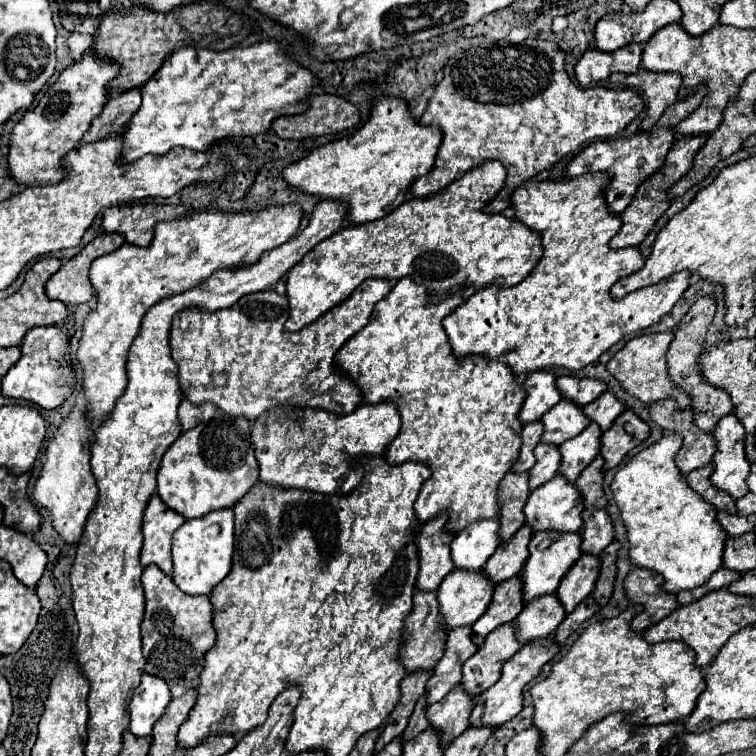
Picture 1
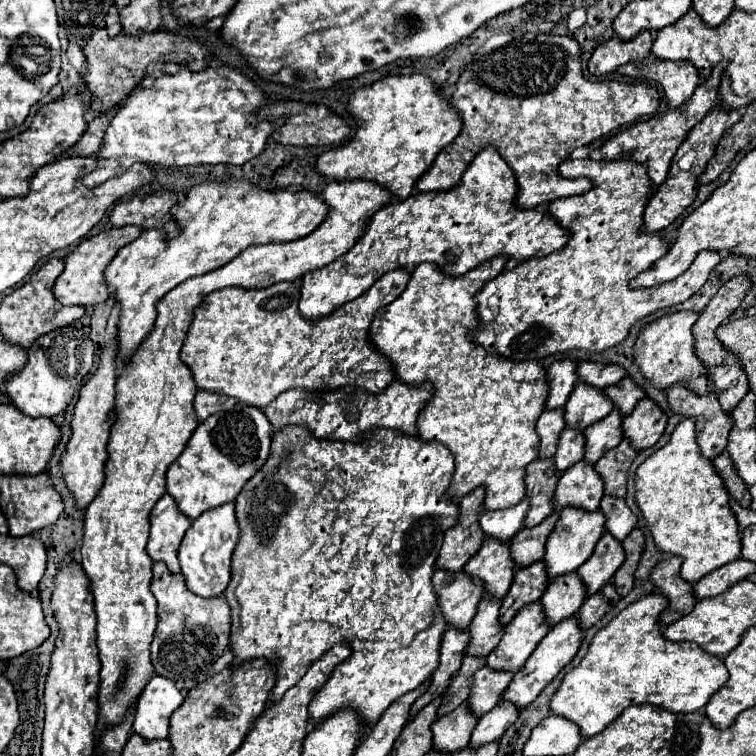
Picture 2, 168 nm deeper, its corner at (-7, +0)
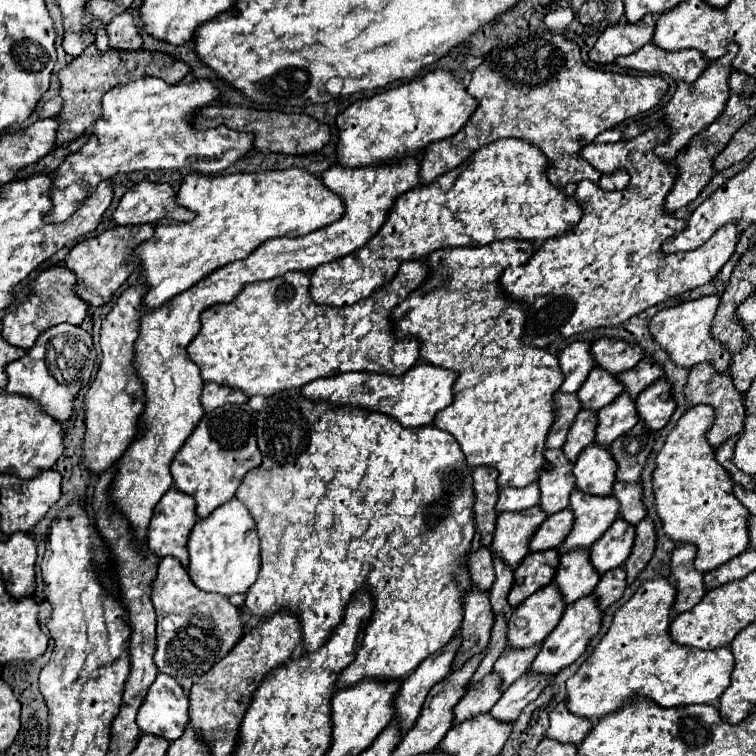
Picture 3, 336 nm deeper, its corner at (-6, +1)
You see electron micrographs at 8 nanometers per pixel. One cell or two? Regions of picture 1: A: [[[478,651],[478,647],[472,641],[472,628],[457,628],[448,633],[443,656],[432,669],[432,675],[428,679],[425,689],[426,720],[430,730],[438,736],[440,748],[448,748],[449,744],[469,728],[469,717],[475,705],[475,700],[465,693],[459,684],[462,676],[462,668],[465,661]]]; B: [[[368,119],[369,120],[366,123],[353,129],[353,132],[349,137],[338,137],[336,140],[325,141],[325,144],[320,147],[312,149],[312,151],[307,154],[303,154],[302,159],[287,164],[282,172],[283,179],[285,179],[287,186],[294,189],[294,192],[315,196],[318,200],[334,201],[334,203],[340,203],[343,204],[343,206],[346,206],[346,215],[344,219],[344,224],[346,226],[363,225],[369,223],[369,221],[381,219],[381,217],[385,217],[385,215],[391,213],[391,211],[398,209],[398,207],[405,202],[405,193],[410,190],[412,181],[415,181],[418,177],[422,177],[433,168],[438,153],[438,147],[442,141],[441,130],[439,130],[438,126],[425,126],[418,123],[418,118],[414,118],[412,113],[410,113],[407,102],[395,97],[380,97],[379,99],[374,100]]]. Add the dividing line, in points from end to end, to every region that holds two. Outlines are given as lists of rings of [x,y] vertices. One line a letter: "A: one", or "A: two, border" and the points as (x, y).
A: two, border (458, 684), (455, 684), (439, 700), (436, 700), (427, 707)
B: one

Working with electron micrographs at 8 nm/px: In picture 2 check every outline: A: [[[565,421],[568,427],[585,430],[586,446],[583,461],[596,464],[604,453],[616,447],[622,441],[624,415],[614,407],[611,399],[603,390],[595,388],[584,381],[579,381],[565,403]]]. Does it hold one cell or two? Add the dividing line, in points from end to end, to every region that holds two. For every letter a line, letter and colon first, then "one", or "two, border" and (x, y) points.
A: two, border (614, 408), (599, 420), (584, 429)

